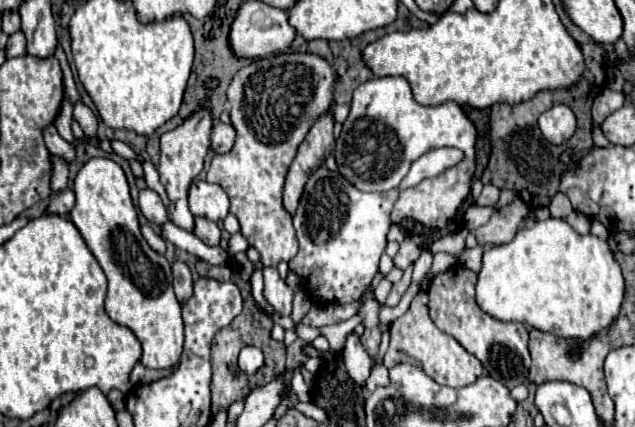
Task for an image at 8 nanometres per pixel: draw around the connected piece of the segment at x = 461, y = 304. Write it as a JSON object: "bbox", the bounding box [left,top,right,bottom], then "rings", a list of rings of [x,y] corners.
{"bbox":[428,264,530,388],"rings":[[[462,264],[452,266],[450,270],[438,274],[430,288],[428,288],[428,298],[430,298],[430,318],[434,324],[454,336],[470,354],[474,354],[488,374],[496,380],[500,380],[504,386],[514,388],[518,384],[524,384],[528,378],[530,370],[530,354],[528,354],[528,326],[518,322],[502,322],[486,312],[480,310],[476,304],[476,272],[468,270]]]}

